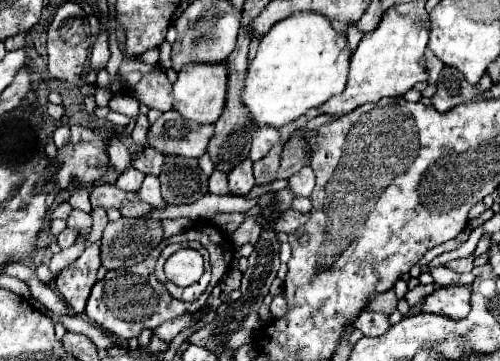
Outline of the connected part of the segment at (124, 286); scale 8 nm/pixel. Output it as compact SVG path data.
M161 242L143 262L135 264L133 268L109 270L107 276L93 286L93 292L91 292L91 296L87 300L87 308L85 308L87 318L91 322L95 322L97 326L101 326L105 332L109 332L121 340L129 340L129 338L137 338L141 334L141 330L145 330L145 328L155 330L163 322L185 316L187 312L195 312L195 310L189 310L189 304L173 300L167 294L167 290L163 288L163 284L159 284L157 278L153 276L153 268L155 268L155 262L157 262L163 246L165 244Z

